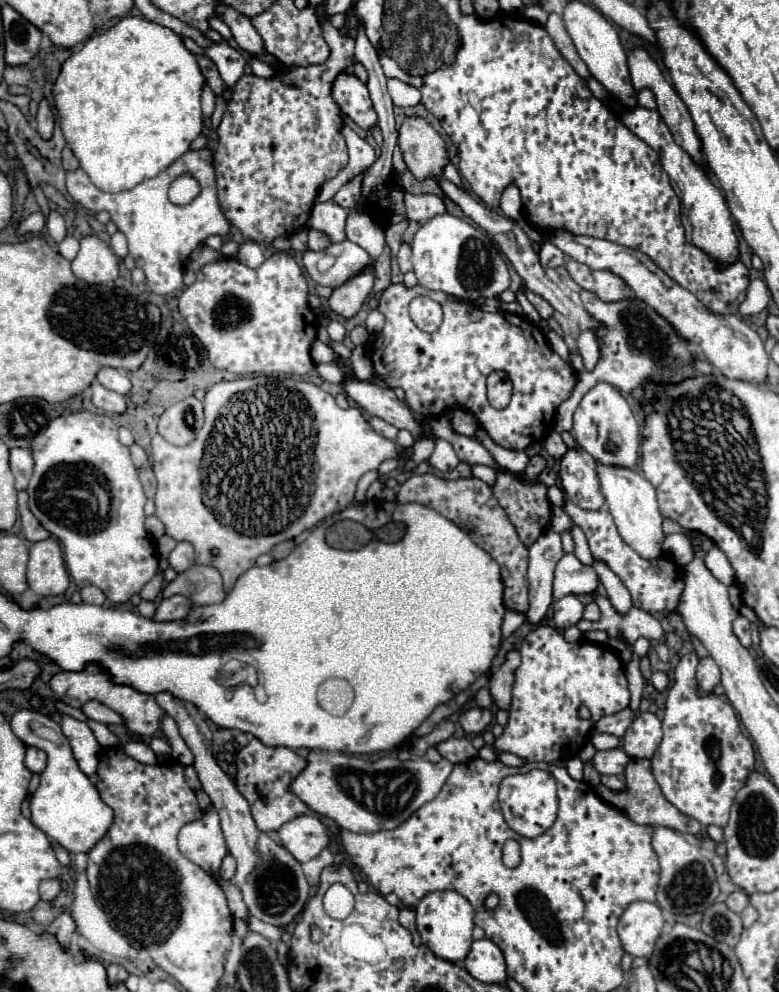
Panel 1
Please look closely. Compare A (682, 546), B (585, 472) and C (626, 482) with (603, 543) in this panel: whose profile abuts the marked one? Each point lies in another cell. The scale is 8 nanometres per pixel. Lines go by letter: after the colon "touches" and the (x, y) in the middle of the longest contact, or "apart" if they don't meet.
A: touches (672, 559)
B: touches (583, 508)
C: touches (624, 540)

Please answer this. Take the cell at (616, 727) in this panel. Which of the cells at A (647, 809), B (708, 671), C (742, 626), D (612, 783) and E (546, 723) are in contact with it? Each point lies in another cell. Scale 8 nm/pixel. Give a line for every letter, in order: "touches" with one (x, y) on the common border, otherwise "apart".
A: apart
B: apart
C: apart
D: apart
E: touches (606, 715)

